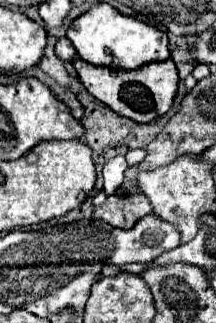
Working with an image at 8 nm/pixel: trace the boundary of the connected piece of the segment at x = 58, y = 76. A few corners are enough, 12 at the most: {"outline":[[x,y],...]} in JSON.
{"outline":[[49,36],[41,68],[57,84],[67,88],[69,74],[55,52],[55,36]]}

